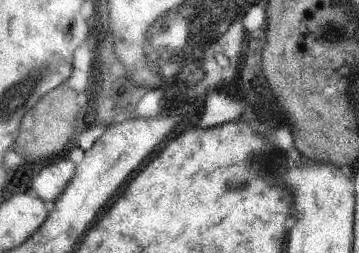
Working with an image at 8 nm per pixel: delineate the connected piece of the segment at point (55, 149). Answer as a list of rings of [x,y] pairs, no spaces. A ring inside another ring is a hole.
[[[65,82],[47,92],[38,103],[23,116],[22,126],[20,127],[20,138],[16,140],[16,152],[25,155],[28,162],[38,162],[50,156],[60,154],[70,138],[74,138],[74,120],[77,120],[78,102],[76,102],[76,92],[72,90]]]

